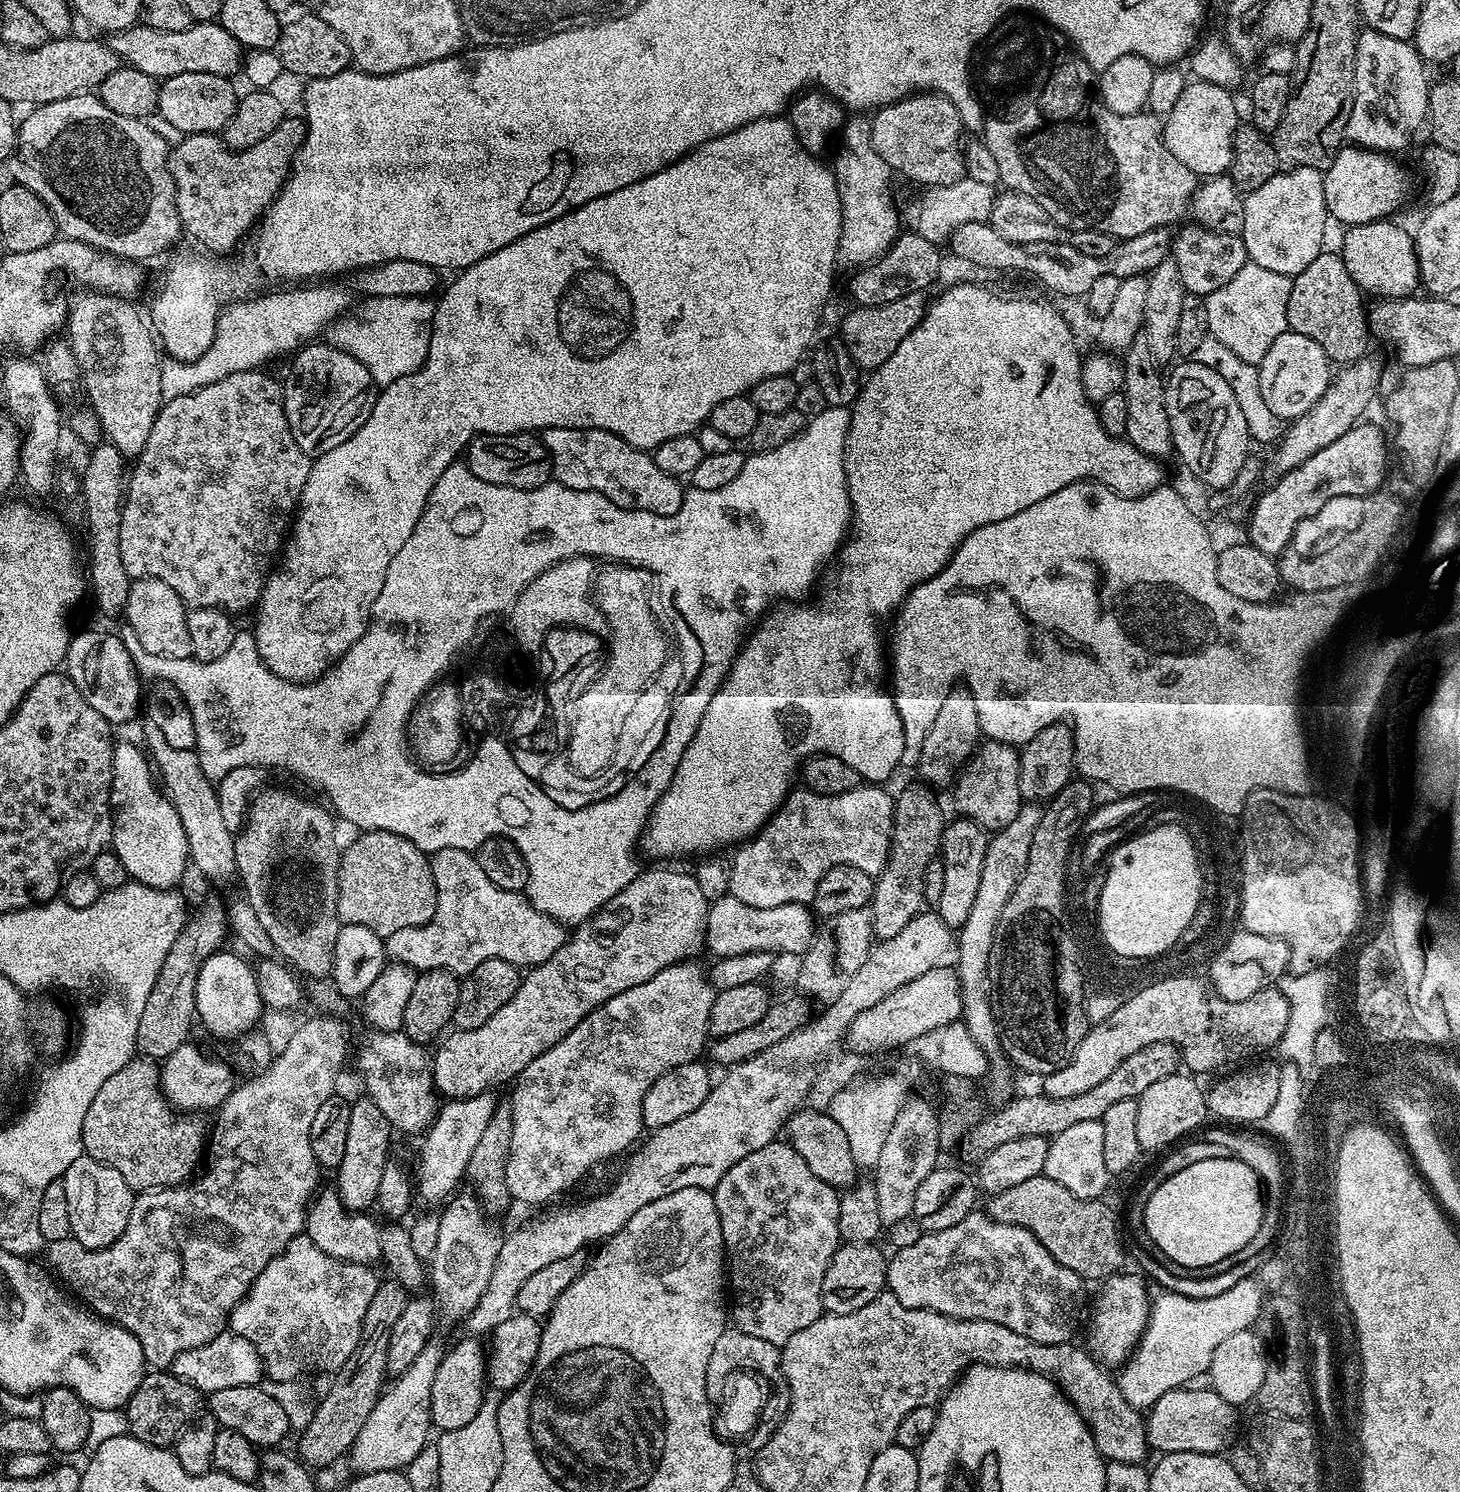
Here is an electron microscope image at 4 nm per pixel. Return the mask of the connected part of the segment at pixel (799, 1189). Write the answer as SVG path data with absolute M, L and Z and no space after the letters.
M773 1142L730 1166L730 1170L722 1174L722 1182L718 1182L714 1195L718 1222L722 1222L731 1323L742 1330L742 1334L782 1346L824 1312L822 1278L826 1278L826 1266L830 1266L830 1258L834 1258L842 1243L838 1230L840 1196L837 1189L816 1177L791 1144Z

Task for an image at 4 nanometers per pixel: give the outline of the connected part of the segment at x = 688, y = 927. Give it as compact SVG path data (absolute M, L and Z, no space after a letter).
M676 868L641 871L630 882L630 886L614 894L614 898L602 905L589 920L575 925L567 942L557 952L550 954L546 962L529 967L523 973L514 998L510 998L502 1010L497 1010L483 1026L478 1026L478 1030L449 1031L435 1045L432 1083L437 1093L448 1100L465 1100L483 1092L492 1092L507 1080L508 1083L515 1081L521 1070L534 1062L534 1058L538 1058L538 1054L562 1042L562 1038L566 1038L566 1034L570 1034L578 1022L585 1020L607 1000L622 994L622 990L630 990L630 986L642 986L642 982L650 982L654 974L670 966L696 958L706 948L704 935L709 903L691 871L679 872Z

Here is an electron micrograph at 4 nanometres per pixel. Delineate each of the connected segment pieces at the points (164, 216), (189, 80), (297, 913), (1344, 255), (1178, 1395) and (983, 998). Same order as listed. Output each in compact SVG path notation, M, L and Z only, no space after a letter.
M81 94L62 98L49 104L33 107L29 112L32 113L25 120L23 117L19 121L16 146L6 168L7 171L12 171L11 179L15 183L26 186L26 190L38 194L38 198L42 198L42 202L46 202L52 217L56 220L56 226L61 237L80 240L84 244L99 248L101 252L110 252L114 256L122 257L123 260L135 260L137 262L145 262L144 260L150 259L151 256L160 256L167 248L172 248L179 242L180 236L182 237L182 227L178 206L176 205L174 178L168 169L170 145L162 138L158 138L158 134L154 134L154 130L150 130L147 119L125 118L122 114L114 114L114 110L110 110L110 106L103 104L99 95L96 94Z
M201 72L174 74L169 80L160 84L158 114L186 134L189 132L223 133L224 127L228 125L230 118L236 112L238 103L238 91L236 92L232 83L229 77L218 74L202 74Z
M261 787L252 797L246 823L236 836L236 875L239 883L244 883L243 895L254 906L254 914L270 934L277 953L308 978L324 978L331 973L334 942L338 942L341 926L338 894L342 848L336 845L337 821L321 804L284 788Z
M1385 218L1343 229L1344 241L1338 247L1338 255L1344 260L1346 270L1350 270L1350 278L1354 278L1361 293L1372 298L1402 300L1405 296L1413 295L1420 284L1413 233L1409 229L1407 232L1394 221L1395 219Z
M1188 1388L1168 1391L1152 1405L1145 1428L1151 1449L1159 1453L1210 1453L1215 1455L1232 1438L1236 1426L1236 1408L1212 1389Z
M1025 803L1020 813L989 839L988 849L982 858L982 880L978 882L974 907L970 909L970 918L966 918L966 922L958 930L958 943L954 948L954 971L960 979L962 1021L969 1038L985 1050L991 1050L992 1047L995 1049L1000 1042L1000 1033L992 1013L992 997L988 995L988 967L994 930L998 926L998 918L1002 918L1002 909L1006 907L1006 902L1010 902L1010 894L1014 894L1014 886L1018 886L1026 870L1026 858L1030 858L1030 842L1034 838L1040 814L1041 809L1035 803Z

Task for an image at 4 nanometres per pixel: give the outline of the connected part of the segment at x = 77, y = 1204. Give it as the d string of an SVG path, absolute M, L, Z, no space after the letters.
M83 1155L70 1166L70 1170L66 1170L62 1179L66 1206L70 1206L71 1239L90 1249L110 1246L120 1237L122 1230L126 1230L126 1222L130 1222L134 1190L126 1178L122 1178L118 1170Z

